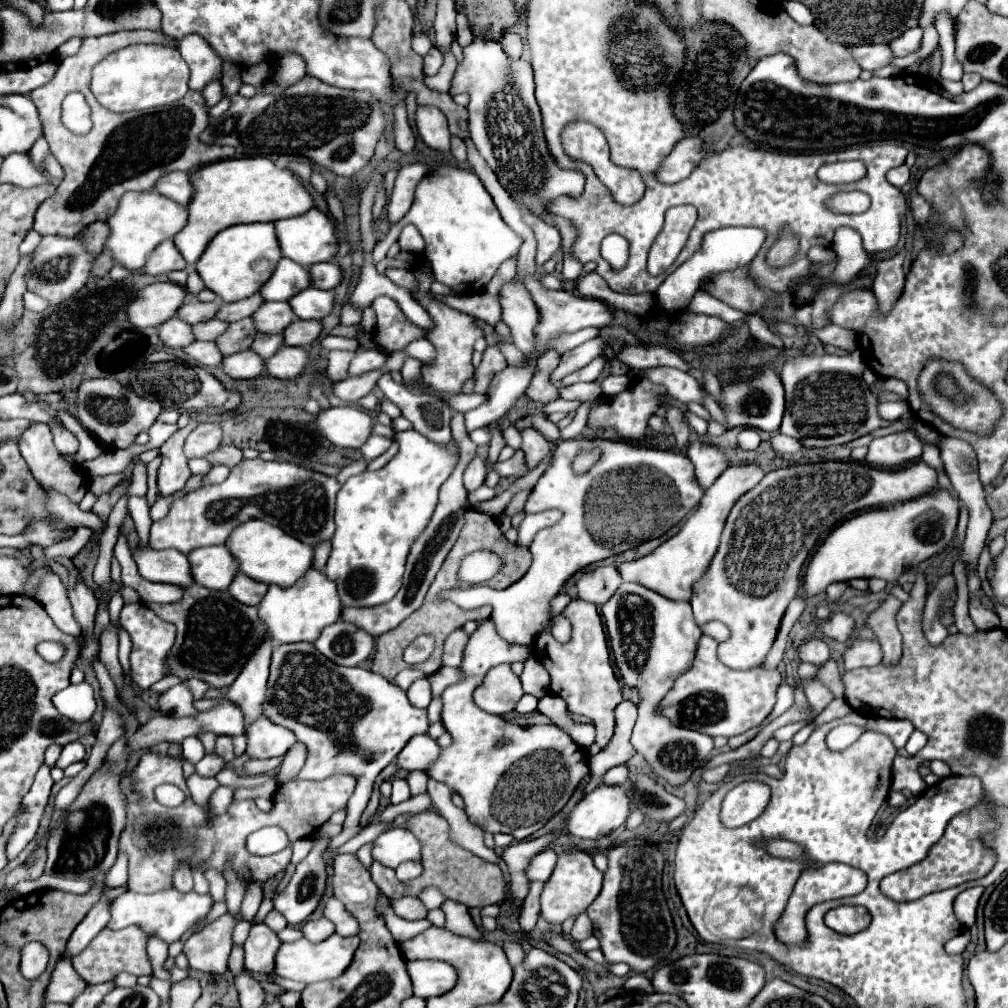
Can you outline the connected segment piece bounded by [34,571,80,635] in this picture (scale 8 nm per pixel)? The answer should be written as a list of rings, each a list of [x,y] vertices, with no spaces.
[[[48,571],[44,579],[40,579],[40,587],[36,589],[36,601],[42,603],[46,613],[52,617],[56,627],[68,635],[78,635],[80,625],[72,615],[72,605],[68,603],[66,587],[54,571]]]

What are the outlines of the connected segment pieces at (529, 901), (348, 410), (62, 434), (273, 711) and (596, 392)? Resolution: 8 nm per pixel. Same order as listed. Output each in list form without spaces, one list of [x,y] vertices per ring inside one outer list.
[[[534,881],[530,885],[530,893],[524,901],[524,909],[522,909],[522,915],[520,915],[520,927],[524,929],[526,935],[532,933],[532,929],[536,927],[536,919],[538,919],[538,897],[540,897],[540,891],[542,891],[542,885],[540,881]]]
[[[352,405],[330,407],[318,413],[318,427],[322,429],[322,435],[338,447],[360,449],[368,441],[372,425],[374,419],[370,413]]]
[[[50,427],[52,429],[52,435],[54,435],[54,441],[56,441],[56,447],[60,449],[60,453],[64,455],[72,455],[78,451],[78,439],[64,427]]]
[[[290,643],[290,645],[280,645],[272,653],[272,665],[270,665],[270,679],[268,679],[268,699],[264,703],[264,715],[272,719],[272,723],[284,725],[290,731],[296,733],[296,739],[306,745],[308,756],[298,779],[322,780],[334,773],[344,773],[356,777],[357,785],[354,793],[348,801],[348,817],[344,821],[344,829],[340,835],[336,835],[330,841],[328,851],[324,853],[324,863],[334,865],[332,853],[344,845],[350,837],[358,833],[358,821],[362,811],[366,809],[370,795],[372,795],[372,785],[380,771],[388,767],[396,755],[406,747],[406,743],[420,733],[428,731],[428,719],[426,719],[426,709],[418,709],[408,701],[408,695],[402,687],[396,683],[364,669],[364,667],[340,667],[326,659],[320,651],[314,649],[312,643]]]
[[[592,381],[592,383],[576,383],[570,387],[560,387],[560,397],[562,399],[576,399],[576,401],[594,401],[596,397],[602,395],[600,383]]]

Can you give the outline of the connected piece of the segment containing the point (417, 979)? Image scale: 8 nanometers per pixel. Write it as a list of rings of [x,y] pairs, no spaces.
[[[408,961],[414,995],[428,999],[448,993],[458,979],[456,969],[446,961]]]

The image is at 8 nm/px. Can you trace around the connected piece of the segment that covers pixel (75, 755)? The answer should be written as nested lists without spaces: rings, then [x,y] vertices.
[[[74,741],[74,743],[68,743],[64,749],[62,749],[62,755],[60,759],[56,761],[56,767],[60,769],[66,769],[68,765],[76,763],[76,761],[82,761],[84,759],[84,745],[80,741]]]

